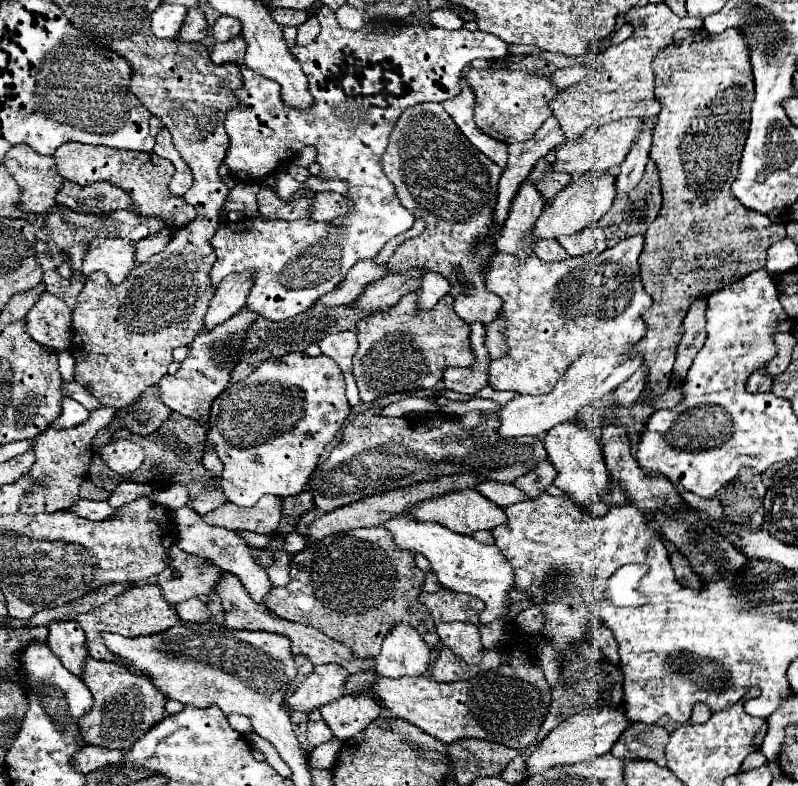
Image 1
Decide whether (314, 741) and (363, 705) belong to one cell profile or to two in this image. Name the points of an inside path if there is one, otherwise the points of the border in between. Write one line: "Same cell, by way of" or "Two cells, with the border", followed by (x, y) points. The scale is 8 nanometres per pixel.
Two cells, with the border (319, 710), (323, 721), (333, 732), (334, 738)

